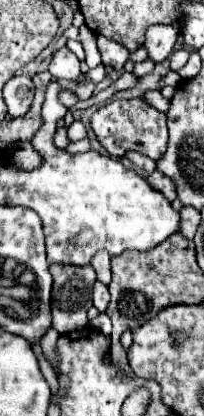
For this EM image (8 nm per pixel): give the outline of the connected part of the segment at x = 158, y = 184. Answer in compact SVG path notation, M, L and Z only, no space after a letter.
M157 169L147 177L147 181L154 187L154 189L163 193L170 202L177 198L175 183Z

